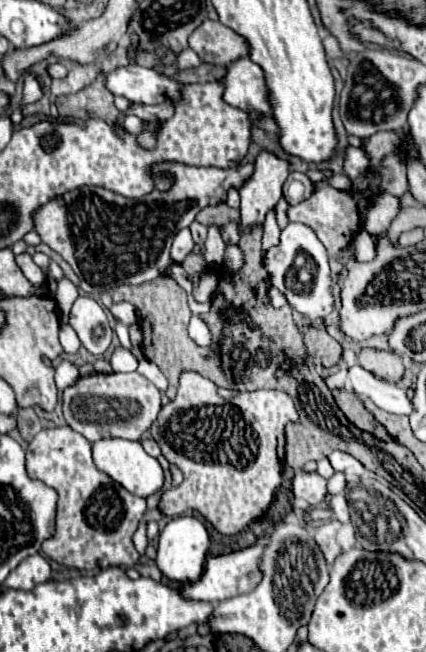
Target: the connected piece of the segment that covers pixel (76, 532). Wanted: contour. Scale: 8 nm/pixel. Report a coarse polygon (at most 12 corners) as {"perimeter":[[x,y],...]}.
{"perimeter":[[38,432],[28,476],[58,492],[42,554],[136,566],[146,500],[92,462],[82,434]]}

